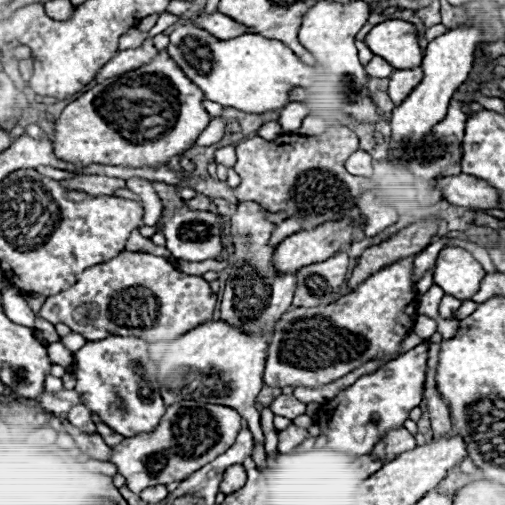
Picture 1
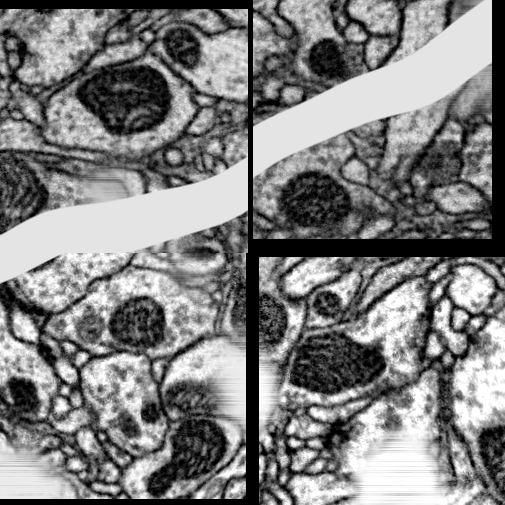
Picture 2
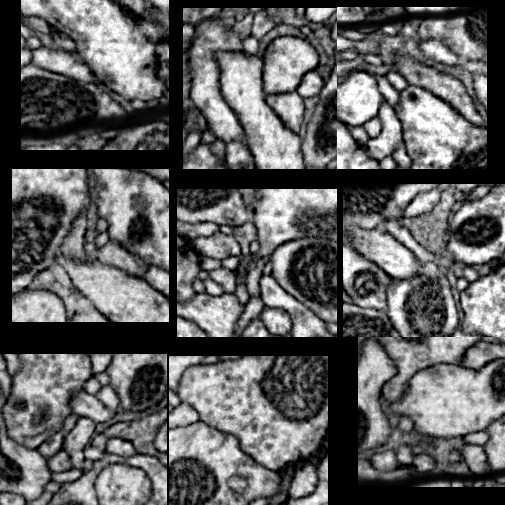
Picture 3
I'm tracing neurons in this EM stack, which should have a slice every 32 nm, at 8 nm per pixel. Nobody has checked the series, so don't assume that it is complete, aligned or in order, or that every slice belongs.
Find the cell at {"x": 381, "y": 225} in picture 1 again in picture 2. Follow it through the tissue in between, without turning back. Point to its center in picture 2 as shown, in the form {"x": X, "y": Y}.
{"x": 379, "y": 226}

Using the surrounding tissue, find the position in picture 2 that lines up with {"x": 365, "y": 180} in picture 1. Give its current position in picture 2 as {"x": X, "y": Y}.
{"x": 362, "y": 187}

